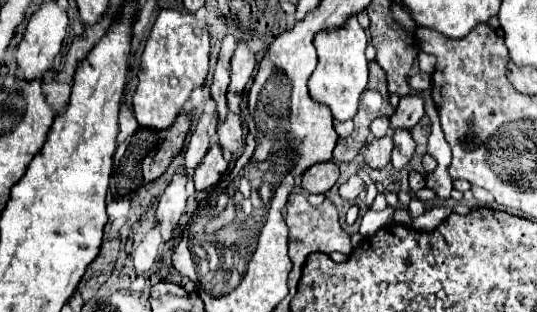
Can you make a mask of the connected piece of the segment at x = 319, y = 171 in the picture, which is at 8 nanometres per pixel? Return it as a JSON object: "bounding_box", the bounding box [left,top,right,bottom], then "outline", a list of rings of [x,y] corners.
{"bounding_box":[303,162,339,194],"outline":[[[321,162],[313,164],[305,174],[303,174],[303,190],[309,194],[323,194],[327,192],[339,178],[339,168],[333,162]]]}

